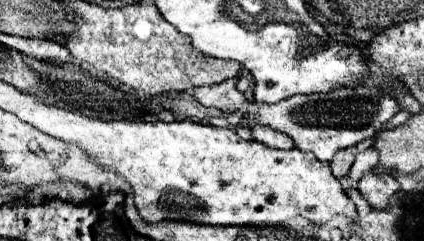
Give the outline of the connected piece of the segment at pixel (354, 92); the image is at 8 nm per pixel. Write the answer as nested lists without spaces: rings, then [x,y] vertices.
[[[238,78],[224,80],[210,88],[196,88],[192,98],[204,108],[214,108],[224,114],[240,112],[248,126],[264,124],[278,132],[284,132],[294,140],[298,150],[310,150],[320,160],[330,160],[338,150],[352,148],[358,142],[376,136],[390,118],[400,110],[398,100],[378,86],[358,86],[358,88],[336,88],[332,92],[320,92],[312,96],[292,96],[278,104],[256,104],[246,100],[244,92],[236,90]]]

